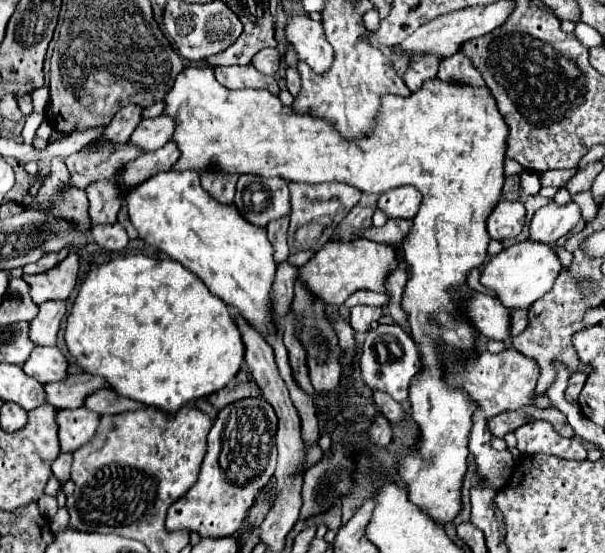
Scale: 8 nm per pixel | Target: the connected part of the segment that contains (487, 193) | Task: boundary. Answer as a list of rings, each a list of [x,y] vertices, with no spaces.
[[[208,65],[186,67],[174,87],[164,97],[164,115],[176,121],[172,141],[176,143],[180,157],[174,171],[194,169],[198,173],[210,167],[226,175],[260,175],[260,177],[282,177],[284,181],[304,181],[304,183],[326,183],[342,181],[358,187],[364,193],[378,195],[394,187],[414,185],[422,193],[420,211],[413,219],[412,233],[402,245],[404,261],[410,267],[402,307],[408,311],[408,321],[412,327],[412,337],[418,343],[422,373],[410,389],[410,415],[420,425],[422,441],[418,453],[400,455],[400,477],[404,479],[410,499],[420,505],[432,519],[440,525],[452,521],[460,509],[460,489],[462,479],[468,469],[468,433],[472,429],[472,413],[476,405],[460,389],[452,389],[444,383],[442,355],[436,347],[438,339],[468,351],[476,347],[476,329],[468,319],[454,307],[448,293],[450,287],[460,287],[470,291],[466,285],[466,275],[472,267],[480,267],[488,257],[486,247],[490,235],[486,231],[486,219],[500,201],[504,185],[504,157],[508,149],[508,125],[504,117],[496,111],[496,101],[486,87],[456,87],[456,83],[444,83],[440,79],[430,79],[420,87],[420,91],[410,97],[386,95],[382,99],[382,115],[378,119],[378,129],[360,141],[346,141],[340,133],[324,119],[314,119],[310,115],[296,115],[292,107],[284,107],[276,95],[266,89],[226,89],[214,77],[214,69]]]

